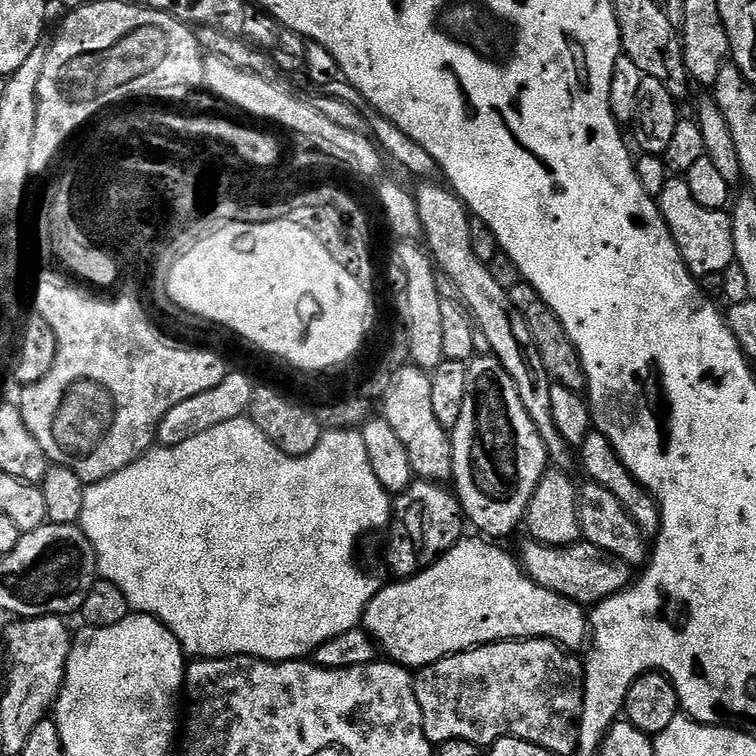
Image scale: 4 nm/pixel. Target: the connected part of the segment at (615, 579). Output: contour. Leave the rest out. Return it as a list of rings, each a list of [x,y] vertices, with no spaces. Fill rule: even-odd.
[[[525,539],[518,551],[518,561],[525,574],[538,586],[550,590],[581,606],[595,606],[618,594],[634,580],[633,565],[622,562],[614,554],[587,542],[566,546],[546,546],[537,540]]]

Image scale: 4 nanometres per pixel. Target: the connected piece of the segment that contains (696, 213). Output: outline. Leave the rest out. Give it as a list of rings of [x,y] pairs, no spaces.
[[[670,178],[666,186],[662,186],[662,194],[655,197],[655,201],[678,246],[680,256],[692,271],[693,276],[719,277],[734,263],[736,255],[734,254],[731,215],[724,210],[710,210],[706,206],[698,206],[698,202],[694,202],[694,194],[690,194],[687,179]]]

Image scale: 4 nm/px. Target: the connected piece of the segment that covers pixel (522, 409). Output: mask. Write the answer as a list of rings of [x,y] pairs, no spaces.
[[[476,356],[467,363],[466,398],[462,401],[462,414],[458,418],[458,426],[450,429],[452,437],[452,479],[454,491],[460,507],[464,510],[467,523],[477,528],[477,533],[488,538],[508,536],[524,523],[524,515],[530,506],[530,498],[534,498],[534,490],[542,474],[550,467],[548,451],[530,418],[526,414],[526,406],[522,406],[522,398],[518,398],[518,390],[506,374],[506,370],[495,356]]]

